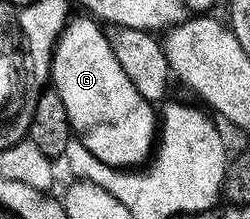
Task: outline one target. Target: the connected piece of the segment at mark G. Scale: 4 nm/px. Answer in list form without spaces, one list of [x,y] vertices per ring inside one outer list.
[[[72,17],[55,41],[55,50],[51,54],[50,85],[61,96],[65,112],[69,112],[74,137],[79,138],[97,160],[118,168],[138,167],[148,161],[157,142],[156,107],[147,102],[137,88],[133,88],[133,80],[129,80],[129,76],[125,76],[125,68],[117,64],[117,56],[113,56],[113,48],[109,48],[109,40],[100,23],[94,17],[82,17]]]

